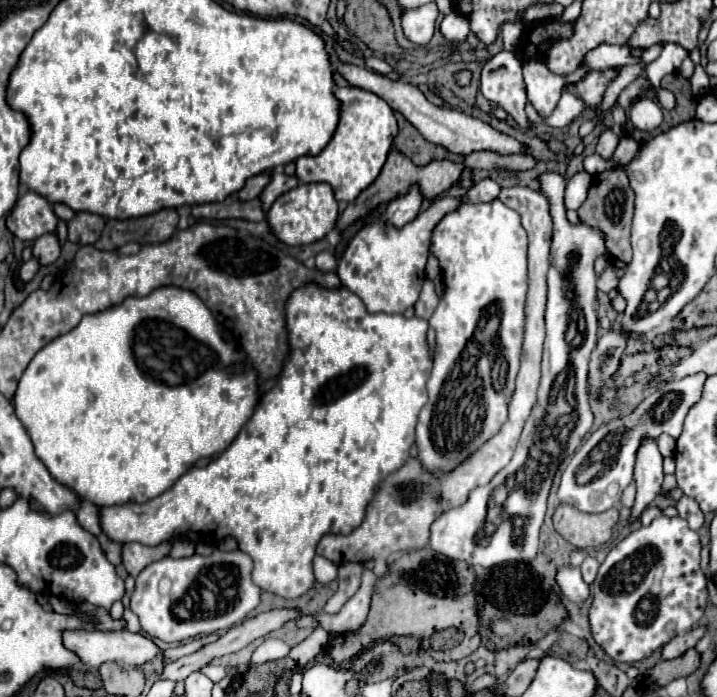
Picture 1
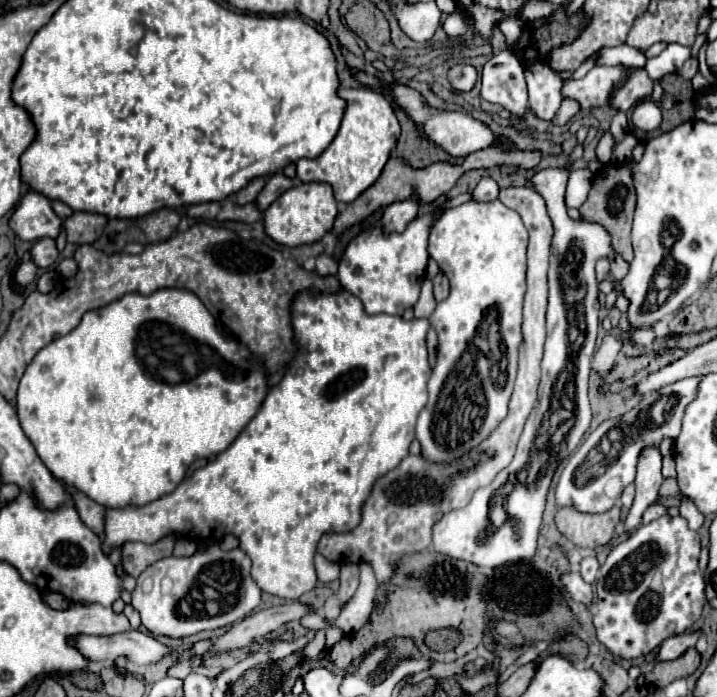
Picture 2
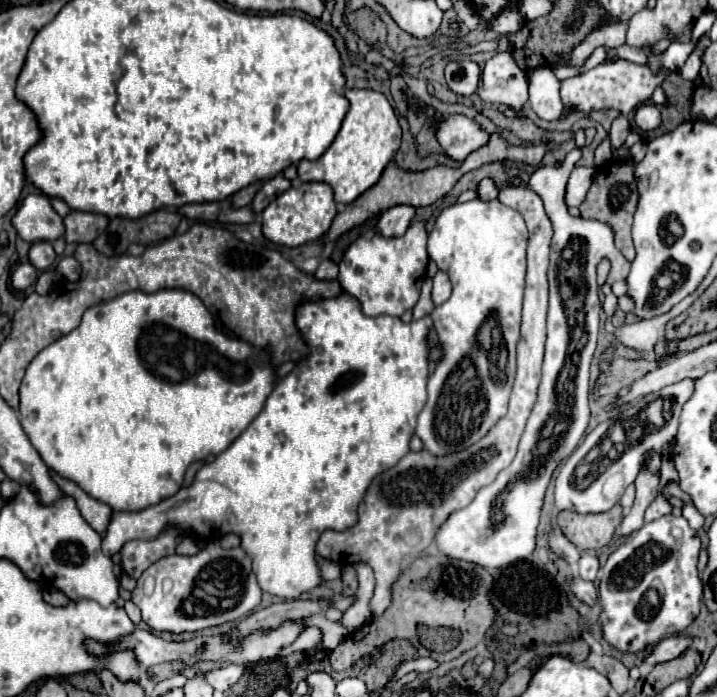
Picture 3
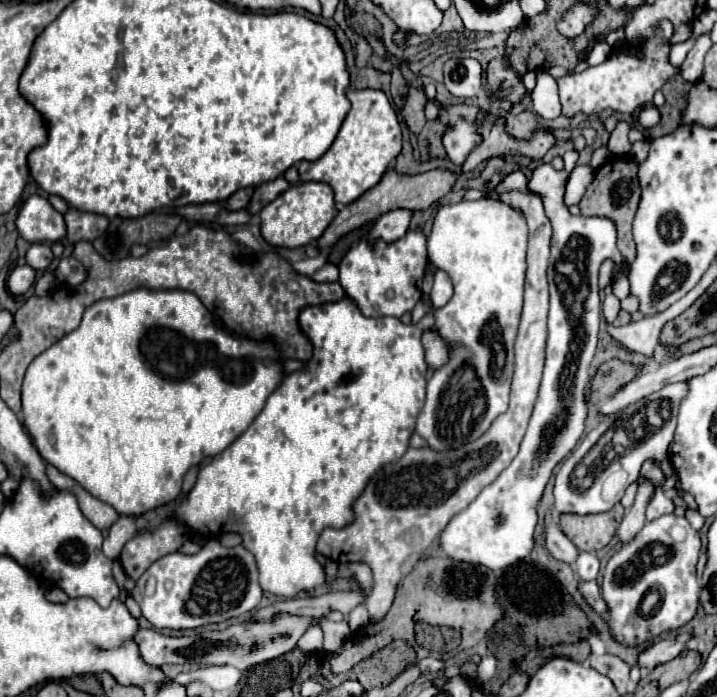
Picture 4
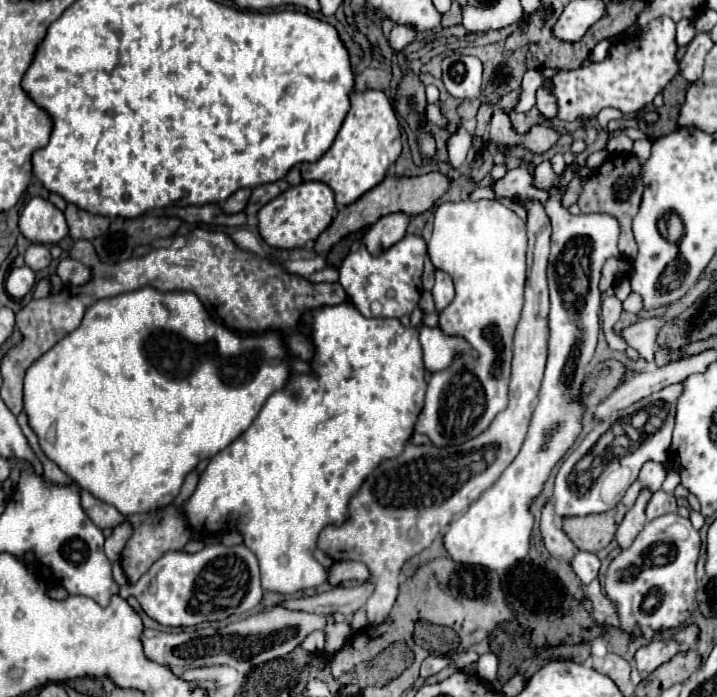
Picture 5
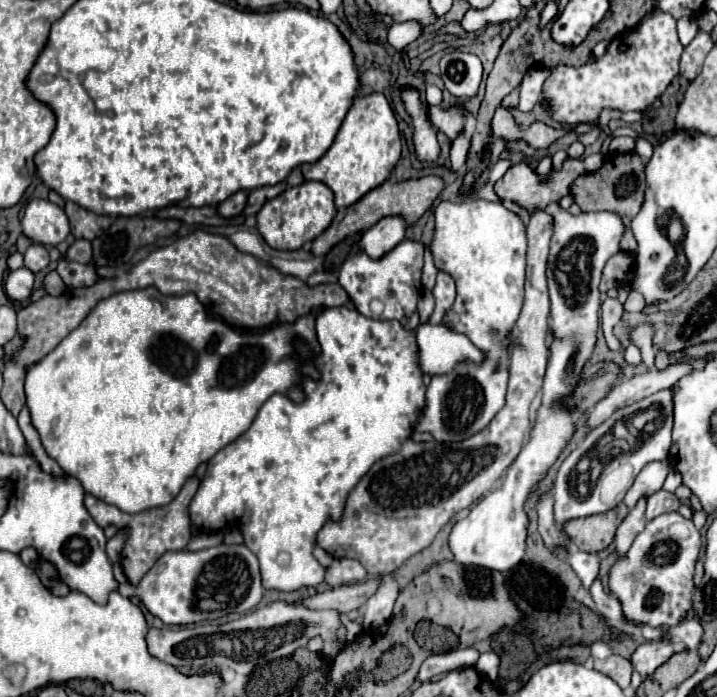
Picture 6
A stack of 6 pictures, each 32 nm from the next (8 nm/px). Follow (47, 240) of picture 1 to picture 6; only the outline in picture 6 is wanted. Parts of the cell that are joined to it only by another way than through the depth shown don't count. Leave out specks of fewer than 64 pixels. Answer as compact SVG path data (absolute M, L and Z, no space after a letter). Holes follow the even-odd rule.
M32 244L26 252L24 252L24 266L32 272L40 272L50 264L50 256L48 250L42 244Z

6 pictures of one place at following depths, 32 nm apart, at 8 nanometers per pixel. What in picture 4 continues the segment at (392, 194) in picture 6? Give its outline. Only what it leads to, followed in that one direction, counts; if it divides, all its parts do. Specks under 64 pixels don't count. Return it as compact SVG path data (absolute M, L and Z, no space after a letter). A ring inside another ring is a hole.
M388 168L386 174L382 176L382 180L374 188L370 188L368 192L364 192L358 200L354 200L342 212L336 214L336 218L332 220L332 224L328 226L328 230L320 238L320 248L322 250L328 248L328 244L334 244L340 236L344 236L344 234L360 228L360 226L364 226L370 220L376 220L378 216L386 214L388 210L396 210L396 208L424 210L424 208L432 206L434 202L438 202L444 194L448 194L452 190L454 182L456 182L456 174L452 174L448 170L440 170L440 168L424 172L424 174L416 174L416 176L400 174L394 168Z

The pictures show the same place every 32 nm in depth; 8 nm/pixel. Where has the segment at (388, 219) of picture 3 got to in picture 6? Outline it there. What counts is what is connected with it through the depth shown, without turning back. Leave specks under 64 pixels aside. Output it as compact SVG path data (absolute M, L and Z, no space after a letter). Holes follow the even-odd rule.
M386 216L364 232L360 248L372 258L380 258L388 250L392 250L398 242L404 240L404 232L406 232L404 216Z

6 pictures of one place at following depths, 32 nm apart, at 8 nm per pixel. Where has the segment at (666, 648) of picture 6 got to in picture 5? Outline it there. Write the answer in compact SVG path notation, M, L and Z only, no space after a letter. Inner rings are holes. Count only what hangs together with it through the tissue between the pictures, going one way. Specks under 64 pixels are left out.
M664 638L664 640L654 640L646 646L642 646L636 652L636 668L640 672L652 672L660 664L668 662L680 652L680 642L674 638Z

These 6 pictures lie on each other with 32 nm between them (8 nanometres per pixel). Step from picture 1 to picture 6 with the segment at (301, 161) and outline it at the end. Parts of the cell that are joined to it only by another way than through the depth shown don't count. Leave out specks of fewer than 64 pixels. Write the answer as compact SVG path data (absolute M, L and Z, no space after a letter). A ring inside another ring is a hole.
M372 92L366 96L358 94L354 96L352 108L348 110L330 150L318 162L304 164L302 176L304 180L324 182L334 192L336 206L352 206L366 192L388 180L392 168L400 158L400 150L402 142L398 122L386 96L380 92Z

